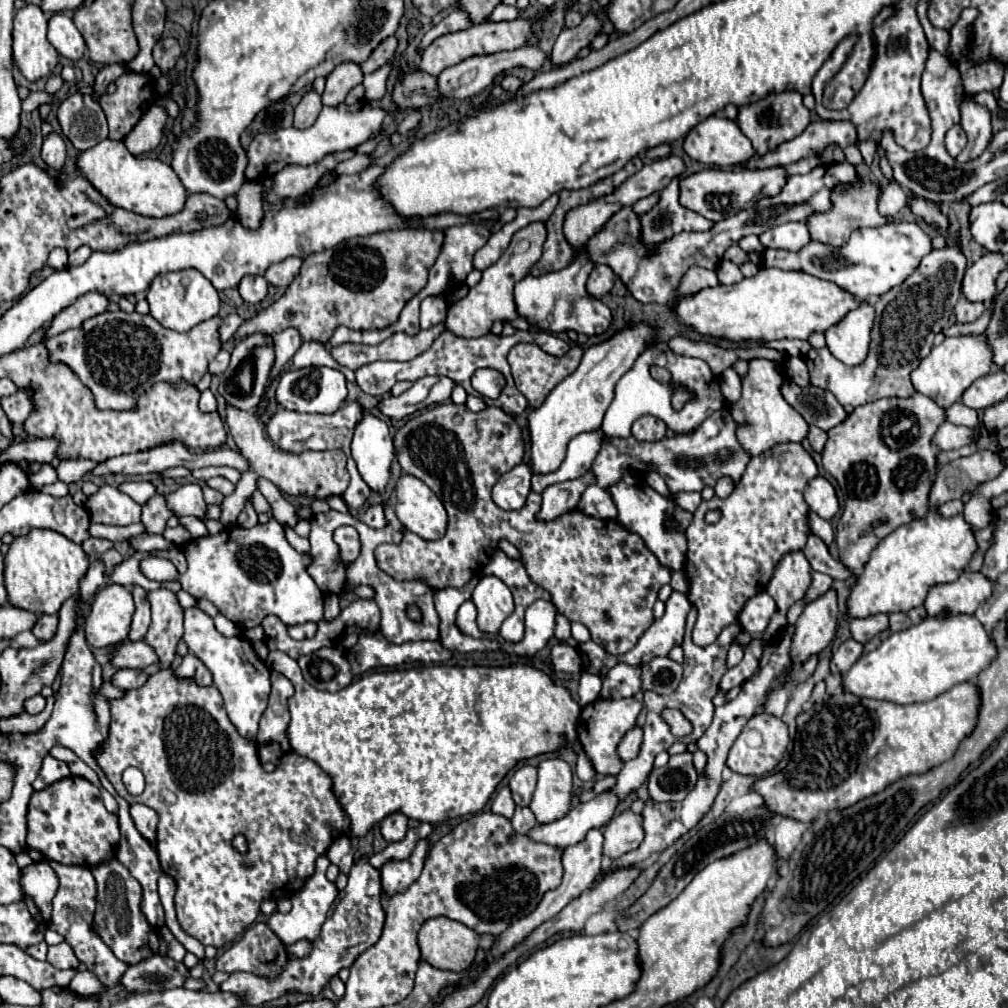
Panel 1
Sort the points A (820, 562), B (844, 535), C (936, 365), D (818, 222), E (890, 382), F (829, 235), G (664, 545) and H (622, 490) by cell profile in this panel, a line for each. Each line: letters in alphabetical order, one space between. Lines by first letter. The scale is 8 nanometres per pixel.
A
B
C
D F
E
G H

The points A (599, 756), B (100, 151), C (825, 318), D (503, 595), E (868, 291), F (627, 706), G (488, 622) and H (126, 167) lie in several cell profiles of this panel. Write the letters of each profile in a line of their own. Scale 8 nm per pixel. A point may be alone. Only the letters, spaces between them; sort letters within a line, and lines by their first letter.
A F
B H
C
D G
E

